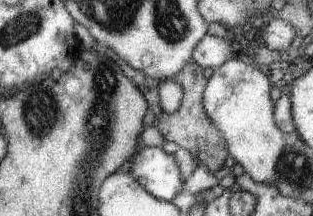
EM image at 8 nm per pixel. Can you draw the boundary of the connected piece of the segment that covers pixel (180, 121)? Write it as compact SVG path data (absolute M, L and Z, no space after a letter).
M119 59L119 65L123 73L131 79L131 81L141 90L149 104L149 111L155 114L154 125L159 131L162 131L163 137L166 141L174 141L180 148L188 149L191 152L193 159L197 159L198 163L204 163L211 173L217 172L218 169L223 168L229 164L230 158L224 137L217 131L215 124L209 119L204 108L203 94L205 87L207 87L208 79L203 74L204 68L197 63L191 61L185 64L179 73L171 76L168 80L174 81L182 85L184 89L184 97L181 106L173 113L166 113L159 106L159 92L158 85L161 80L150 78L142 71L137 71L132 68L124 59Z

